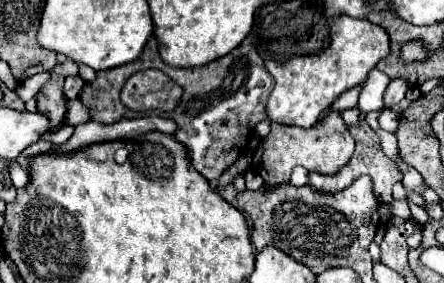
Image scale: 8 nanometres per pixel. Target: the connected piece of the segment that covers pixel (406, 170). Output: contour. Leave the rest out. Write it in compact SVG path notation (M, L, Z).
M398 156L398 160L396 160L396 164L398 164L398 168L402 170L402 174L404 174L404 178L402 178L402 184L404 184L404 188L408 188L408 190L414 190L414 192L422 192L422 188L424 188L424 178L420 176L420 172L418 170L414 170L412 166L408 166L404 160L402 160L402 156Z

